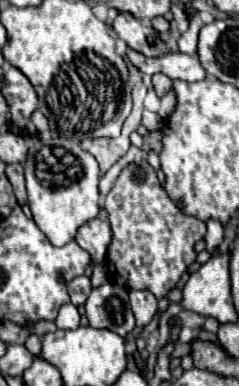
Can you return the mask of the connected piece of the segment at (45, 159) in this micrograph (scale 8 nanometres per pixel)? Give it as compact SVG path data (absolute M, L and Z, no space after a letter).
M40 137L34 139L28 149L24 173L32 219L52 245L66 245L74 239L82 223L98 217L100 169L96 159L76 141L66 137L56 137L50 141L42 141Z

